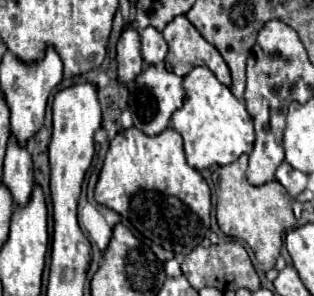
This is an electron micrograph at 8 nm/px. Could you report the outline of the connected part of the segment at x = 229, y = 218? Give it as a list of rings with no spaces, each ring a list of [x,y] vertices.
[[[240,155],[234,163],[218,167],[214,171],[214,185],[216,185],[216,215],[218,215],[218,225],[222,233],[244,239],[260,265],[262,271],[268,271],[276,265],[276,259],[282,249],[284,233],[292,227],[296,227],[296,217],[292,213],[292,197],[284,193],[284,187],[278,181],[264,183],[260,187],[254,187],[246,181],[246,165],[248,165],[248,155]]]

